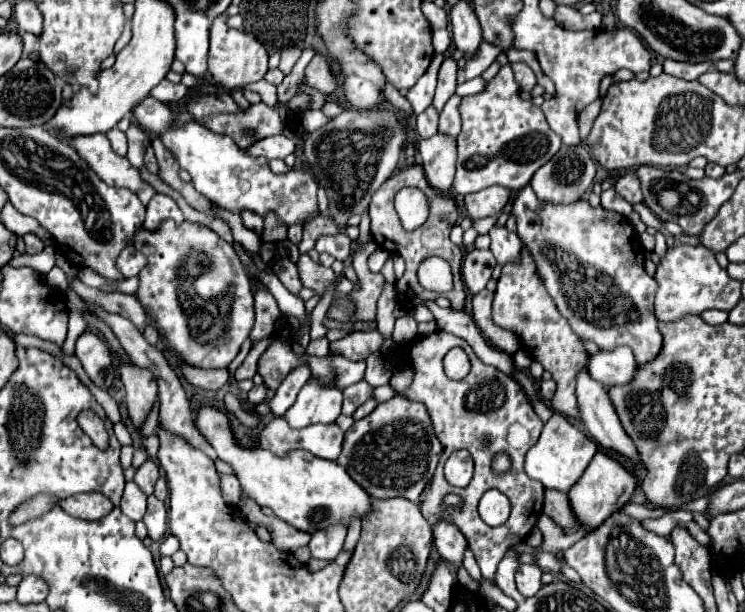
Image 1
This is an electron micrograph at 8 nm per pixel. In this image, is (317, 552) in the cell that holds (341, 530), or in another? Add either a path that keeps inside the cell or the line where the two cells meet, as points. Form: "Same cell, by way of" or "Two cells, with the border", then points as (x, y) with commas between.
Same cell, by way of (326, 553)

